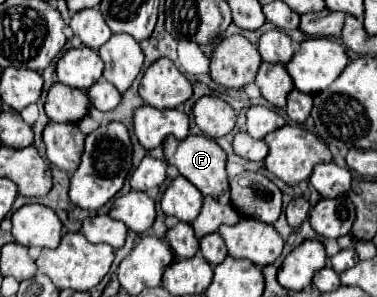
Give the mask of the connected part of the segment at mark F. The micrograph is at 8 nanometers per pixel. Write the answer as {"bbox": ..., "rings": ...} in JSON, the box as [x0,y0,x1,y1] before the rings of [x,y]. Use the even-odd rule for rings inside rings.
{"bbox":[163,134,229,198],"rings":[[[189,134],[185,140],[177,140],[175,136],[167,136],[165,142],[163,142],[163,150],[165,150],[167,164],[177,166],[181,176],[185,176],[195,188],[199,188],[199,192],[203,196],[221,198],[225,194],[225,190],[229,190],[229,186],[225,184],[225,176],[227,176],[227,172],[225,172],[225,152],[213,138]]]}

